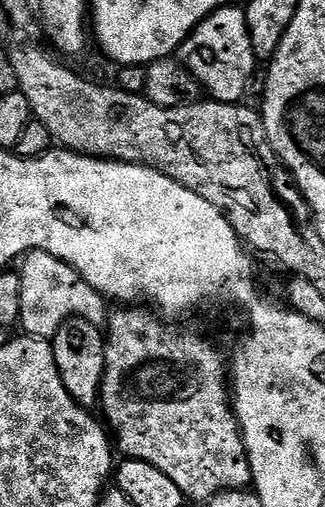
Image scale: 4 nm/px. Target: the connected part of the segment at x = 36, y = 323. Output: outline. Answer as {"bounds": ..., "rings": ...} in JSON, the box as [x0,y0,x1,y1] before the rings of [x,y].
{"bounds":[19,250,107,340],"rings":[[[38,250],[27,254],[22,264],[24,265],[19,270],[22,279],[22,311],[19,324],[27,336],[49,340],[72,313],[97,327],[107,322],[107,298],[94,291],[69,264],[62,263],[48,252]]]}

